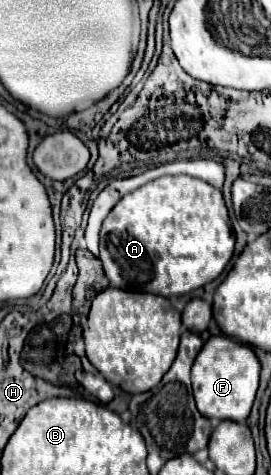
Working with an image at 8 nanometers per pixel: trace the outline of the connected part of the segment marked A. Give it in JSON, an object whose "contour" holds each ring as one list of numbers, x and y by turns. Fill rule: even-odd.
{"contour":[[157,178,123,196,99,232,99,260,111,286,163,298,189,294,215,280,233,256,235,236,221,190,191,178]]}

